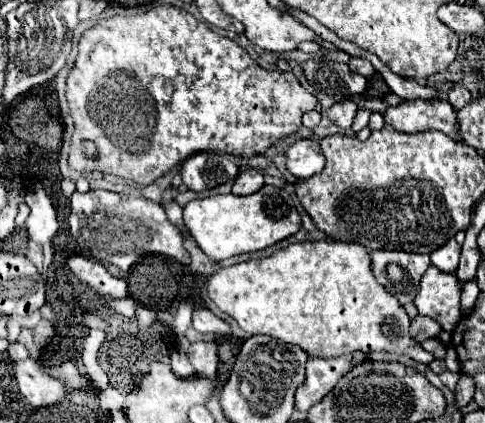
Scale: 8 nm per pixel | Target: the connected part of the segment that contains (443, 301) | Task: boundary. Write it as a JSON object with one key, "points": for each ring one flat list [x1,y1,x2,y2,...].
{"points":[[434,265,428,267,428,271,422,275,422,281,420,281,420,291,418,295,414,297,412,301,418,309,420,315,426,315,426,317,432,317,434,321,440,323,440,327,444,331,454,331,454,325,460,321,460,283,456,279,456,275,452,273,442,273,440,269,436,269]]}

